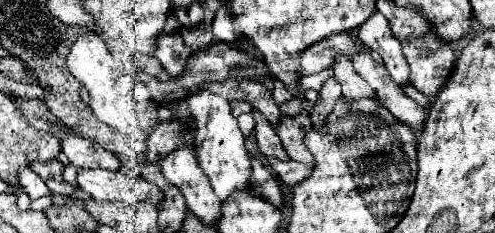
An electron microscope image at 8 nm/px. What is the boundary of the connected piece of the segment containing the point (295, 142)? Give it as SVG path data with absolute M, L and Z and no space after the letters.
M300 111L294 117L282 115L280 117L280 123L276 127L276 133L282 139L284 149L286 149L286 153L288 153L290 159L296 159L296 161L302 161L302 163L312 165L314 163L312 153L302 143L302 137L304 137L304 133L306 133L308 127L310 127L310 117L308 117L306 111Z

